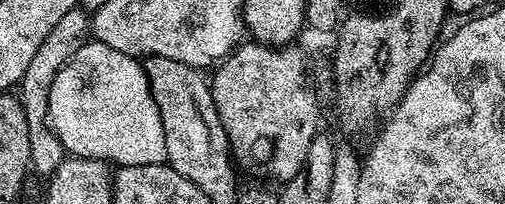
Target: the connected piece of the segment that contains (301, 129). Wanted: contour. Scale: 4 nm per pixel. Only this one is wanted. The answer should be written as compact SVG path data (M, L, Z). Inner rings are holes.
M245 42L239 43L234 51L213 69L212 79L210 80L212 98L216 102L216 110L220 114L220 122L224 126L226 136L230 140L230 151L233 159L237 161L241 167L243 164L244 167L251 168L252 171L259 172L262 176L271 176L274 180L285 182L301 172L302 166L308 158L308 146L312 146L314 137L319 135L318 100L314 97L313 90L306 88L306 56L300 49L294 48L295 46L271 46L257 42L249 43L250 44L245 44Z

